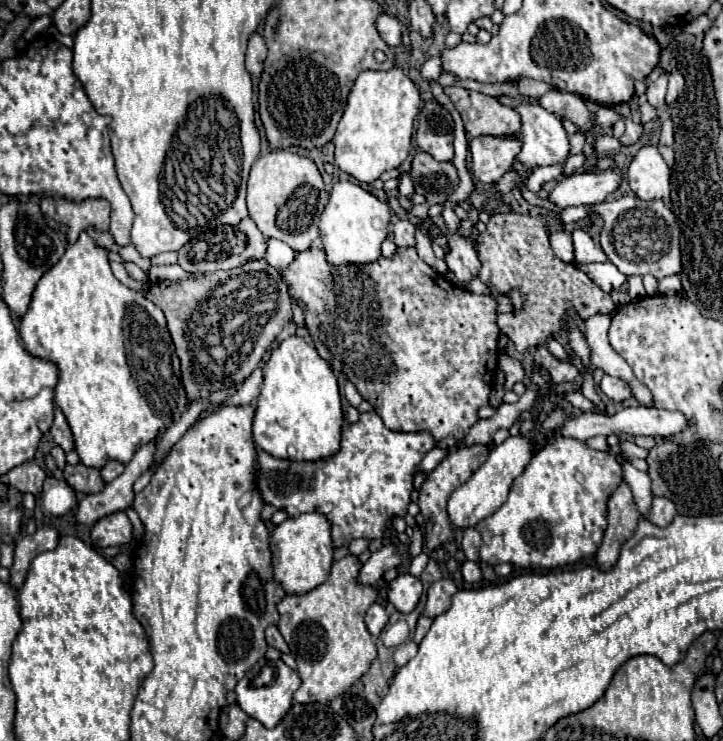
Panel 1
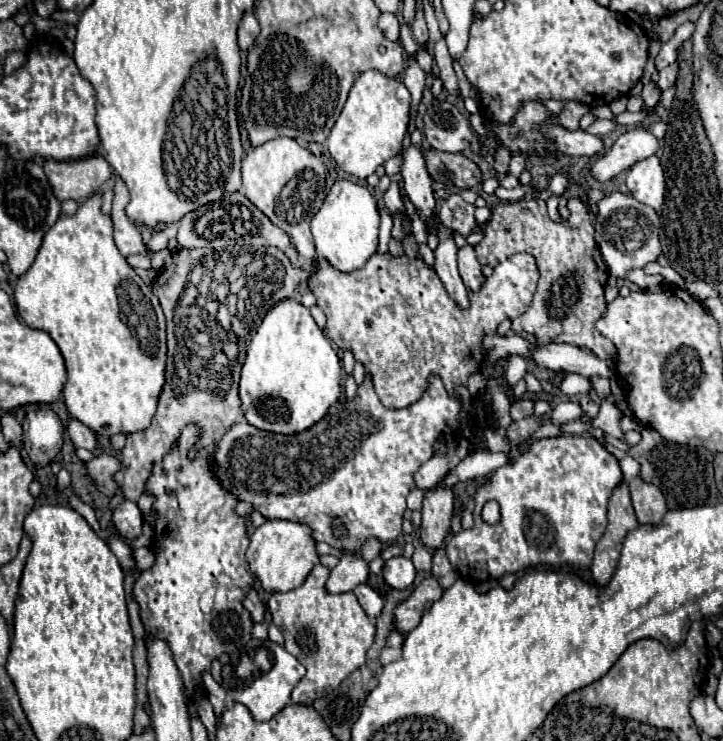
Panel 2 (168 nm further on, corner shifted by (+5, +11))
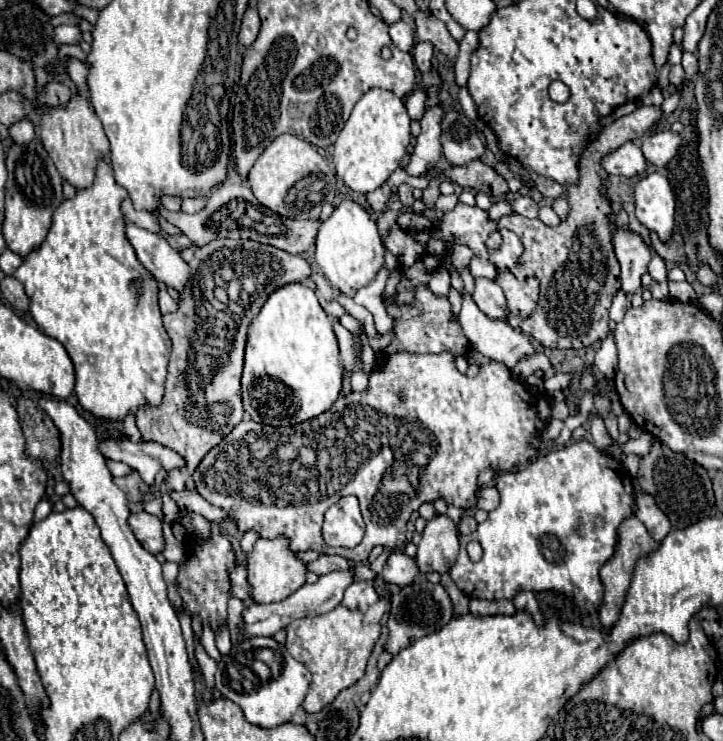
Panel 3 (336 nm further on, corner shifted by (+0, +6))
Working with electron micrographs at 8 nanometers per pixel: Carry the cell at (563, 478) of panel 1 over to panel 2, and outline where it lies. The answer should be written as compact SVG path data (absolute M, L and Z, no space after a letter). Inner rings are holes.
M560 435L552 439L540 439L530 445L518 459L498 467L490 479L476 491L476 525L468 531L460 531L446 543L446 555L460 579L478 585L488 579L500 579L506 573L520 573L526 567L536 565L574 565L588 569L592 553L606 529L606 509L612 489L622 481L618 459L608 453L592 435ZM496 499L500 503L500 521L488 525L482 519L482 507L486 501Z

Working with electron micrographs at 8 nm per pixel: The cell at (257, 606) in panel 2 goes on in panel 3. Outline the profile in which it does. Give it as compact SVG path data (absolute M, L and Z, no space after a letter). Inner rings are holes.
M243 564L231 570L231 594L239 600L251 598L251 584L247 582L247 572Z

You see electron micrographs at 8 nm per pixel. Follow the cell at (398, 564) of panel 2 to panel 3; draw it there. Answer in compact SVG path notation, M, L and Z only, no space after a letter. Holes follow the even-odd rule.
M391 552L381 576L389 584L407 586L413 582L413 578L419 574L419 566L413 558L405 556L403 552Z

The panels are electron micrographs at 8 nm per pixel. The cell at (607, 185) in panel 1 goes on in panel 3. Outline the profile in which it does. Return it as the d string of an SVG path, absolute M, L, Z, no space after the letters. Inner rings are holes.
M669 130L653 132L639 142L639 148L645 160L653 166L665 166L673 158L673 154L679 150L679 146L681 146L681 136Z

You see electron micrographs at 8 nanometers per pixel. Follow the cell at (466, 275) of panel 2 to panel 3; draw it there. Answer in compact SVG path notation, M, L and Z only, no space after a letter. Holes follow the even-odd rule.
M475 278L475 290L473 290L473 300L477 306L491 318L503 320L507 314L505 306L505 296L501 286L497 286L495 280L489 278Z

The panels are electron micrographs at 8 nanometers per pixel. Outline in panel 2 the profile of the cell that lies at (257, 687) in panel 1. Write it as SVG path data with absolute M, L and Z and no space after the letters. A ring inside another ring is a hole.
M252 639L222 667L222 687L232 701L246 705L256 721L270 721L290 703L290 693L304 673L304 665L278 643Z

